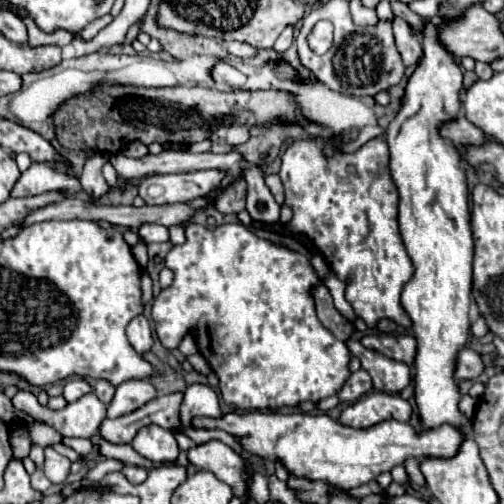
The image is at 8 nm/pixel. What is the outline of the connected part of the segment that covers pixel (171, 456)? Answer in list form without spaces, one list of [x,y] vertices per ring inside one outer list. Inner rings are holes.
[[[145,426],[131,442],[133,448],[151,462],[175,462],[179,456],[175,436],[159,426]]]

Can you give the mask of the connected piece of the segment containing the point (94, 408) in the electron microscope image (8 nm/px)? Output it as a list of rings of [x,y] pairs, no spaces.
[[[19,390],[13,396],[13,406],[31,418],[53,426],[61,436],[75,436],[75,438],[91,438],[99,432],[101,422],[105,420],[107,406],[91,392],[89,396],[83,396],[63,410],[51,410],[47,406],[41,406],[37,402],[37,396]]]

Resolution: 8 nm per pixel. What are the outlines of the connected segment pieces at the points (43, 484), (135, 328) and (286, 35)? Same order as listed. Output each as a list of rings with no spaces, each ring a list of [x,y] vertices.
[[[37,468],[37,470],[31,474],[31,486],[33,486],[35,490],[39,490],[39,492],[45,492],[45,490],[51,486],[51,482],[47,480],[47,476],[43,474],[41,468]]]
[[[143,314],[129,322],[127,338],[129,338],[129,342],[131,342],[131,346],[135,348],[137,354],[143,354],[143,352],[151,350],[151,346],[153,346],[151,326],[149,326],[149,322],[147,322],[147,318]]]
[[[289,26],[289,28],[285,28],[281,34],[279,34],[279,38],[277,38],[277,42],[275,42],[275,50],[277,52],[285,52],[289,46],[291,46],[291,42],[293,42],[293,28]]]

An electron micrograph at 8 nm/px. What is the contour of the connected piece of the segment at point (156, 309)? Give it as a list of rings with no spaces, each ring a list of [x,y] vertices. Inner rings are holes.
[[[187,224],[185,234],[187,242],[173,246],[165,258],[175,280],[169,288],[161,290],[151,308],[161,344],[171,350],[179,346],[187,332],[193,332],[201,354],[219,376],[225,404],[233,410],[275,410],[279,406],[297,406],[305,400],[319,402],[333,396],[351,374],[351,352],[315,314],[309,288],[317,282],[317,276],[309,260],[299,252],[255,236],[243,224],[215,228]]]

